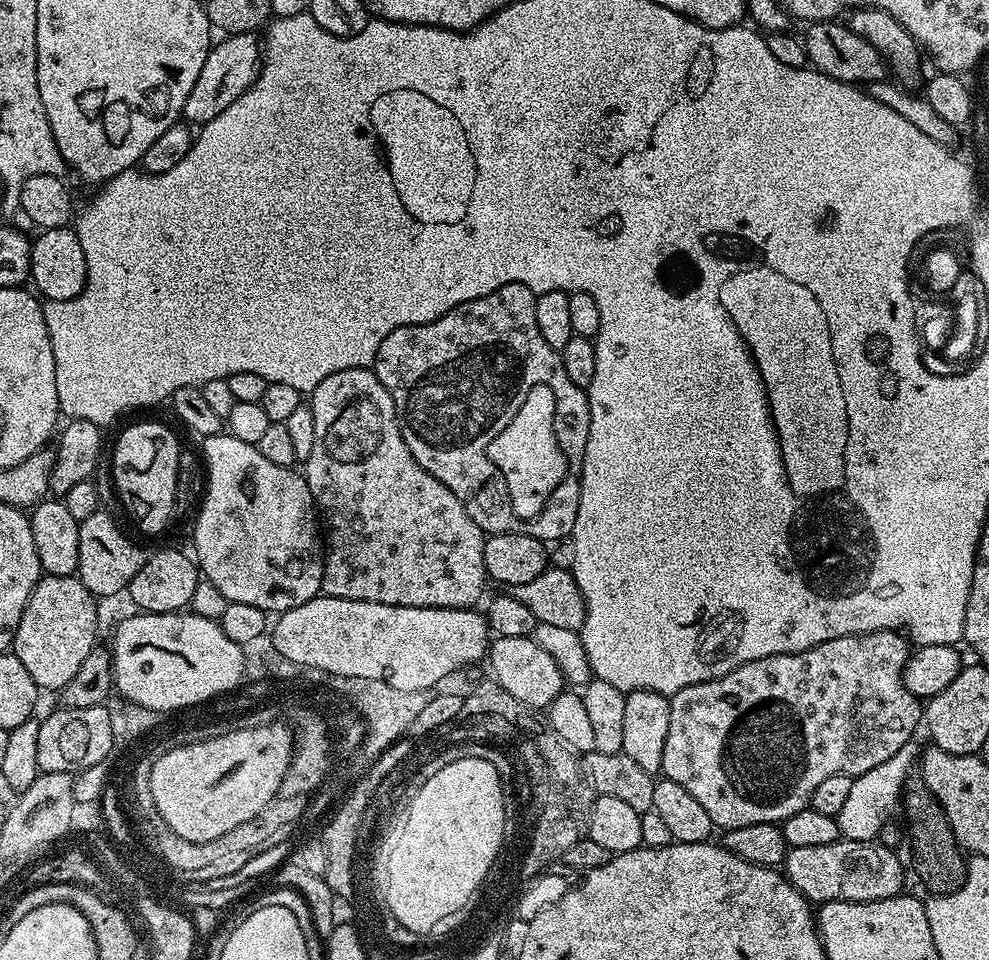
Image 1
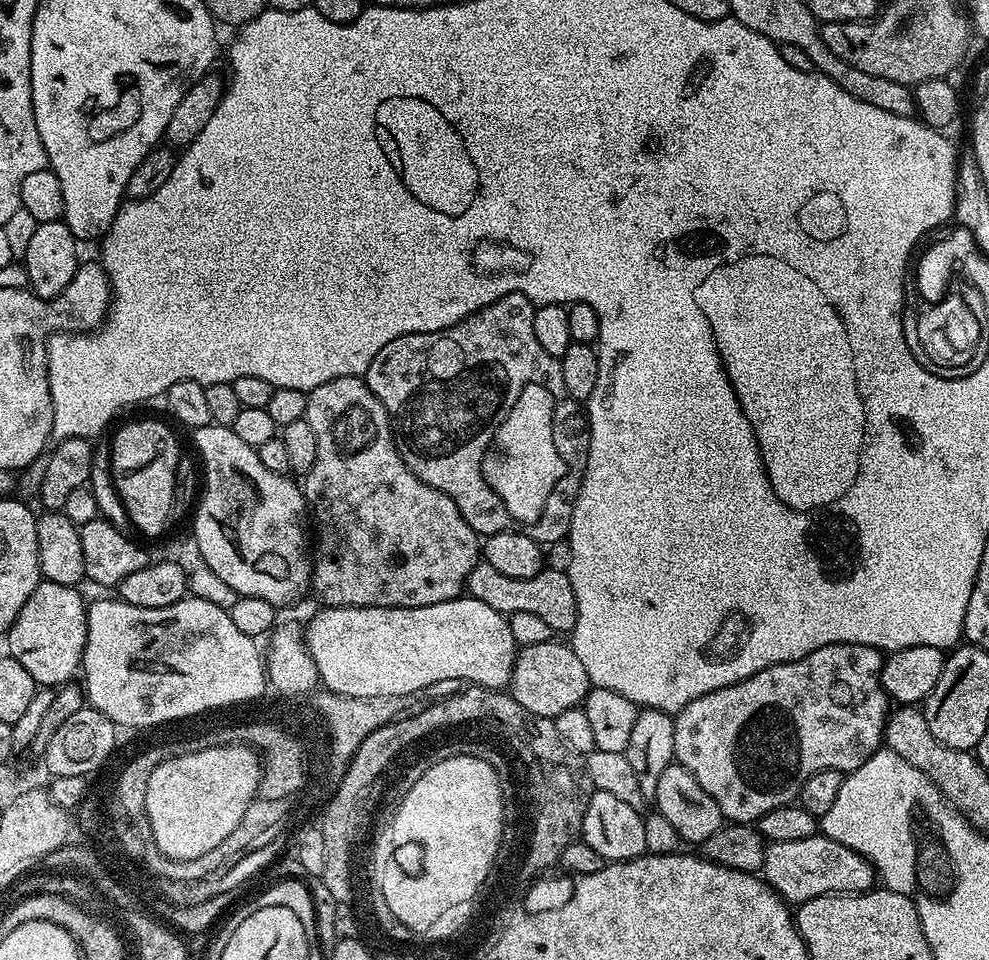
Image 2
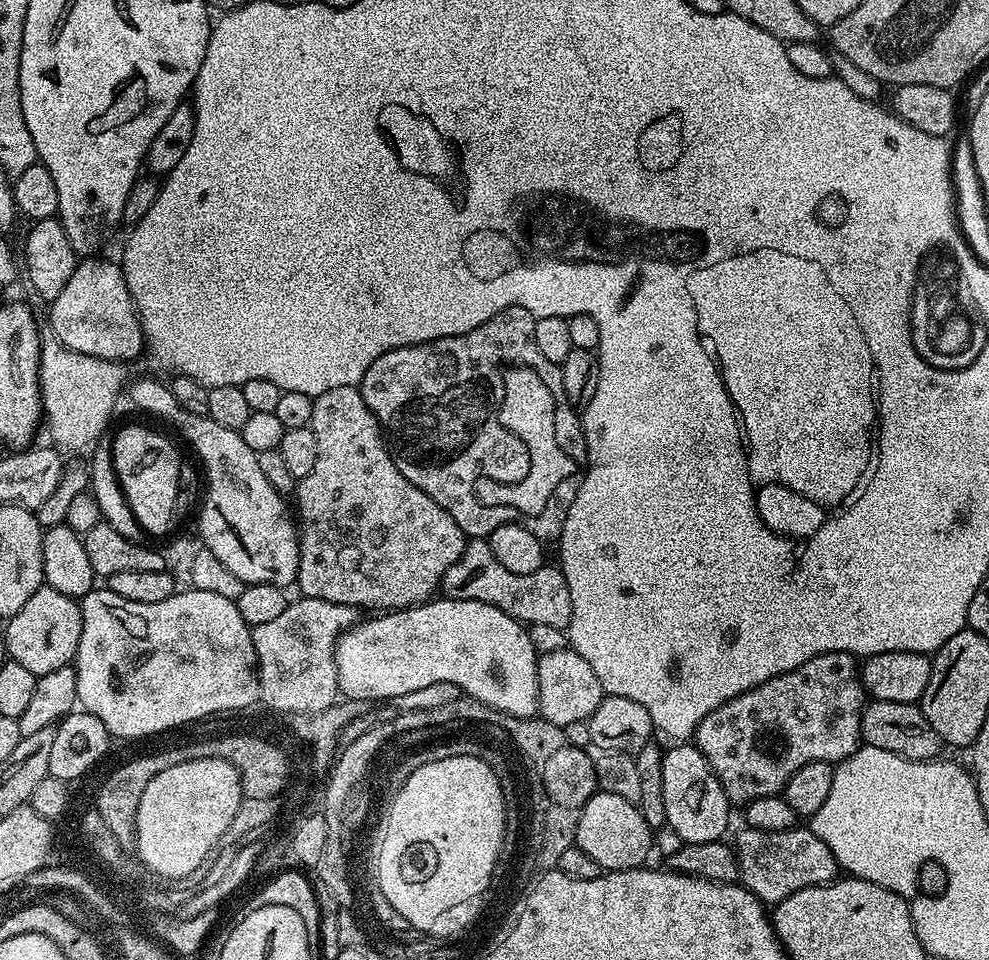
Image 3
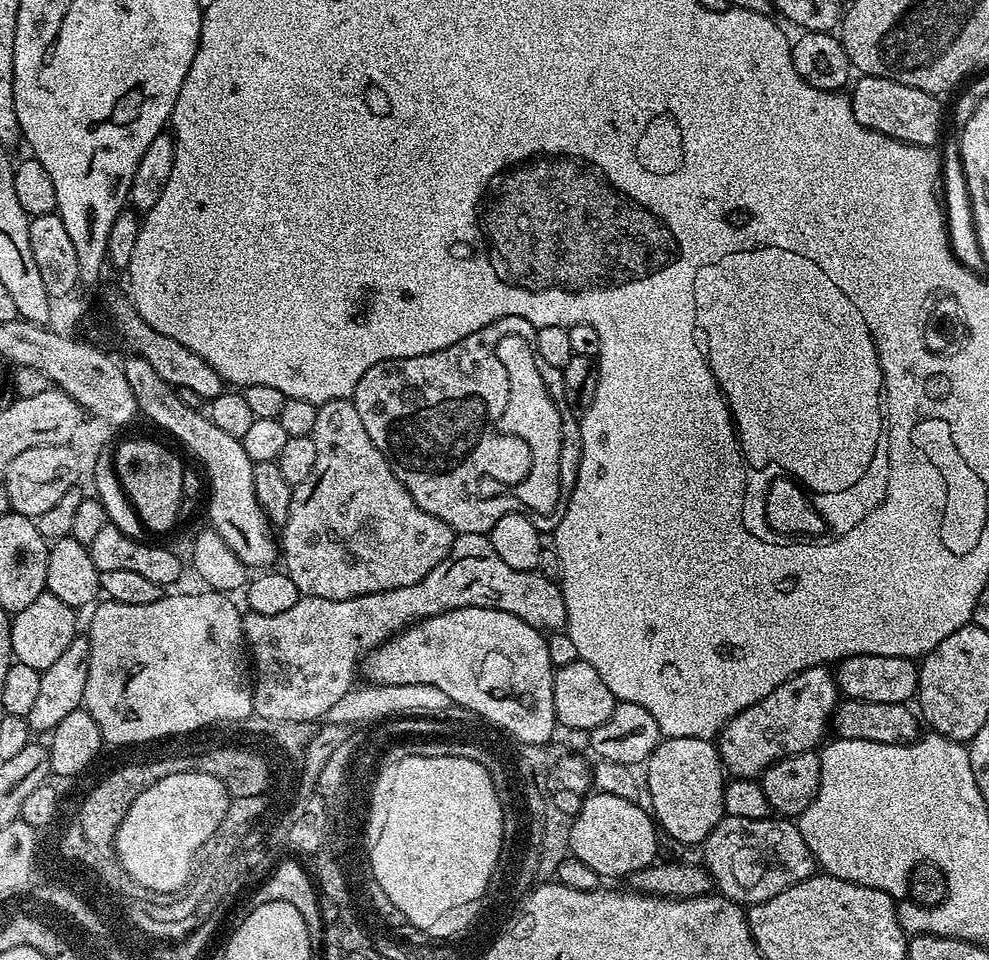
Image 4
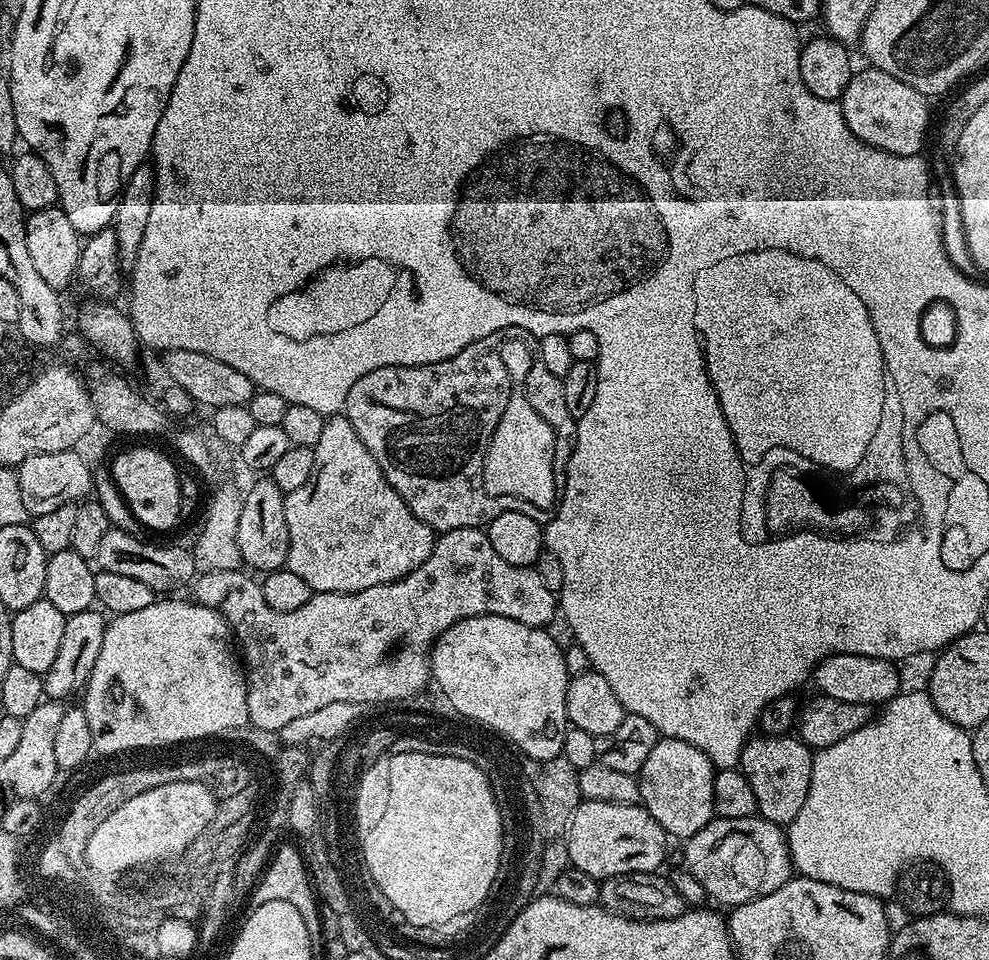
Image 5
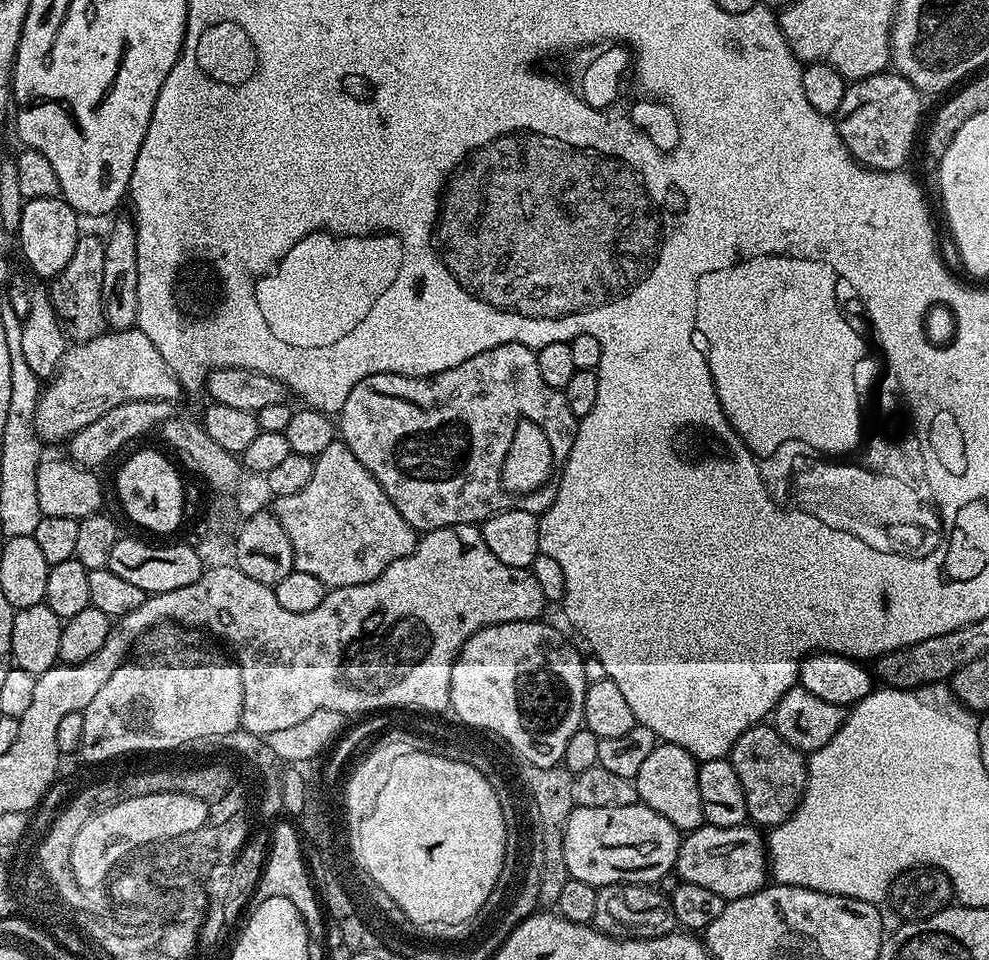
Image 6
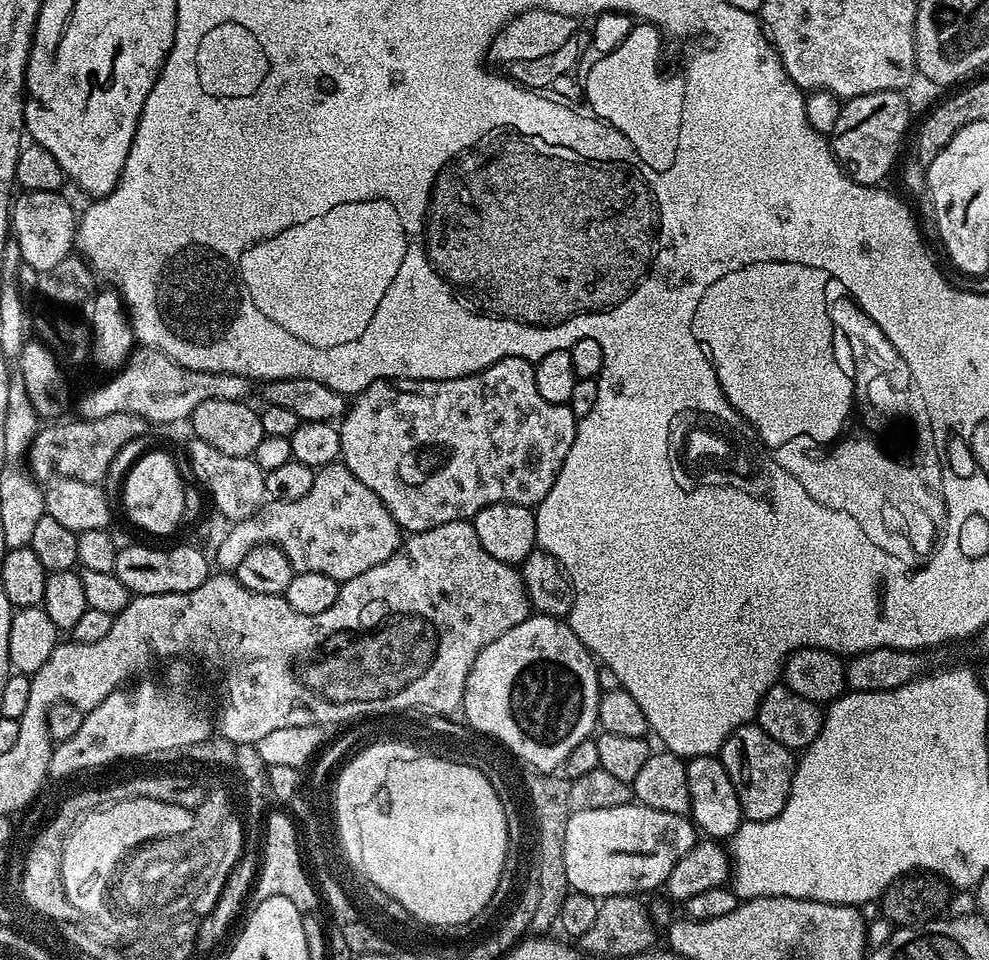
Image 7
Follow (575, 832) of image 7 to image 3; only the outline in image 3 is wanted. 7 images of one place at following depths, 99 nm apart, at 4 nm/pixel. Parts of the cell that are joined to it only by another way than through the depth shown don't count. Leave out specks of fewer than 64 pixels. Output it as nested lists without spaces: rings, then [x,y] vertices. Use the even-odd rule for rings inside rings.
[[[595,791],[584,804],[581,817],[578,818],[575,847],[582,849],[594,862],[598,862],[601,870],[621,872],[627,868],[638,868],[654,848],[654,832],[646,826],[646,818],[642,818],[639,807],[626,798],[618,798],[618,794]]]

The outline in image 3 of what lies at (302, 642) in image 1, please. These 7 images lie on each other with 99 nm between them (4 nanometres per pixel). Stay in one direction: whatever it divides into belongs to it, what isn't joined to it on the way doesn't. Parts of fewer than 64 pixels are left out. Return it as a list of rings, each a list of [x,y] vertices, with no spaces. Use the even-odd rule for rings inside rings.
[[[436,598],[411,608],[388,610],[373,616],[376,616],[373,620],[361,619],[347,632],[341,632],[340,641],[336,643],[336,673],[341,697],[396,702],[400,696],[424,686],[450,682],[458,686],[465,697],[482,702],[493,713],[519,719],[537,715],[540,707],[537,650],[531,644],[529,629],[510,618],[510,614],[498,610],[498,606],[473,600]]]

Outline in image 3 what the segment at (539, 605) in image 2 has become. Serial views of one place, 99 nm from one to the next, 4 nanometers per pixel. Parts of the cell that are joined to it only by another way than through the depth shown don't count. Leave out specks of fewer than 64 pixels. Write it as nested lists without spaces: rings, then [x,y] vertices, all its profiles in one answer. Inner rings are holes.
[[[472,538],[465,543],[458,562],[446,570],[442,592],[450,600],[473,600],[498,606],[498,610],[510,614],[510,618],[525,626],[537,623],[563,630],[570,626],[570,586],[566,586],[566,578],[559,567],[545,566],[534,570],[534,574],[513,574],[498,562],[498,558],[494,558],[484,538]]]

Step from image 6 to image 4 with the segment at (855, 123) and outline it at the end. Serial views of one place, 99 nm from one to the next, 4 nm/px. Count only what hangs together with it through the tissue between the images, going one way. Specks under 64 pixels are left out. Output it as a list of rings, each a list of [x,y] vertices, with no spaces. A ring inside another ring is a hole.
[[[861,75],[859,79],[851,85],[850,99],[854,118],[858,118],[862,126],[923,148],[931,148],[937,143],[936,139],[941,139],[944,112],[937,97],[926,94],[926,90],[914,90],[914,86],[902,86],[902,82],[894,82],[890,78]]]

